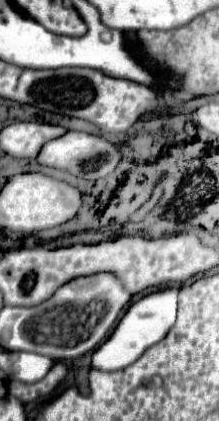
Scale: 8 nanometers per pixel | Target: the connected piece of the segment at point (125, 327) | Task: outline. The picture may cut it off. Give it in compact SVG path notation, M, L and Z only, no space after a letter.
M163 289L157 293L151 293L143 299L139 299L137 303L133 303L127 313L123 315L123 319L119 321L119 327L115 327L111 339L107 339L95 353L91 359L91 367L99 369L99 371L119 371L129 367L131 363L135 363L149 347L153 347L155 343L159 343L169 329L175 323L175 315L177 315L177 289Z

